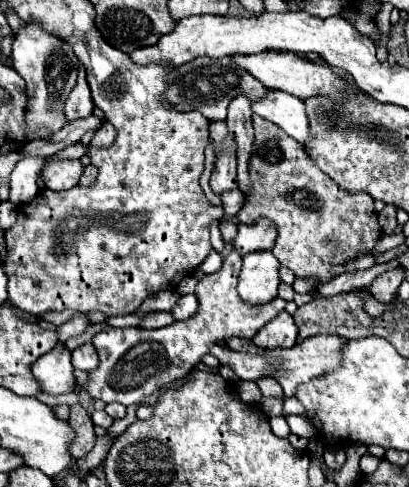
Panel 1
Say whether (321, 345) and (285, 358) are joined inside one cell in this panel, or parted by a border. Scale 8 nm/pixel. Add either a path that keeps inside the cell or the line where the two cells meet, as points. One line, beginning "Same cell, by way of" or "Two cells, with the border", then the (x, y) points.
Same cell, by way of (292, 355)

